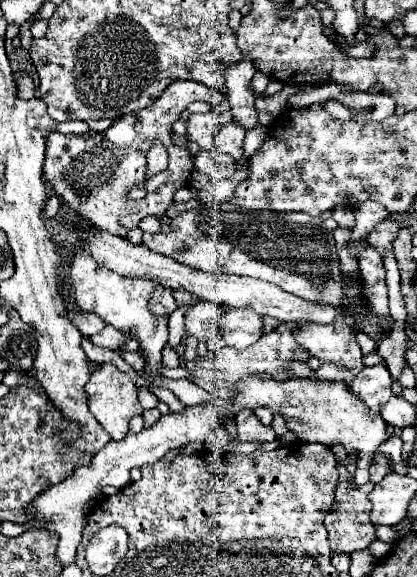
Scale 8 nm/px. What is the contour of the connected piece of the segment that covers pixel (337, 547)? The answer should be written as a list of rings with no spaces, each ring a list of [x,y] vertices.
[[[337,486],[335,510],[325,516],[325,528],[333,552],[365,550],[375,540],[375,526],[371,524],[371,502],[367,500],[367,486],[343,488]]]

